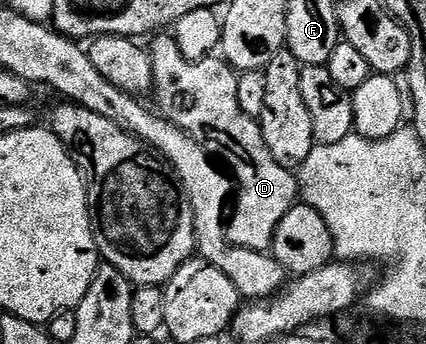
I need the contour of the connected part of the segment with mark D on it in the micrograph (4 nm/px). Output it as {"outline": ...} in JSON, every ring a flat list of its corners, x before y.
{"outline":[[168,34,157,35,152,42,155,107,171,124,191,134,209,154,221,161,224,159,238,185,232,221,229,219,226,224,229,242,246,250,268,252,278,222,282,222,297,203,297,177,274,162,274,154,270,154,270,146,266,146,266,138,262,138,257,117,246,114,242,106,238,106,237,69,223,58,187,60]]}

